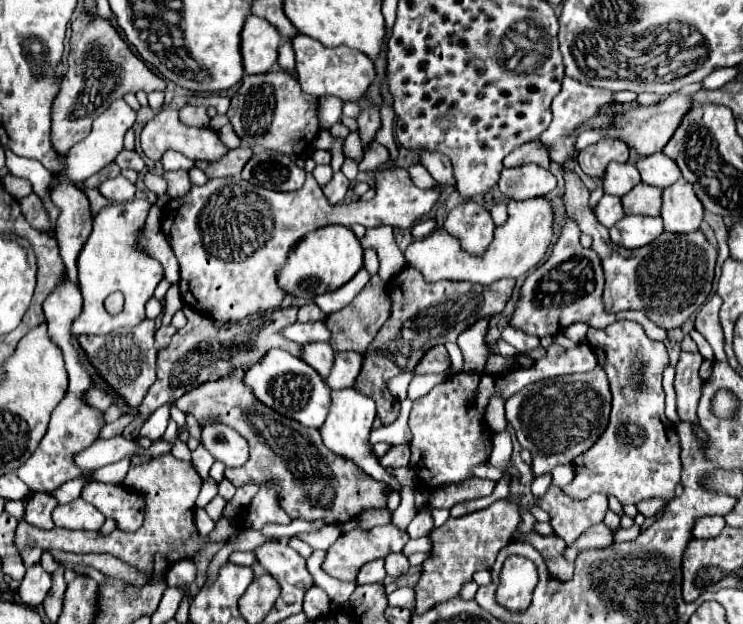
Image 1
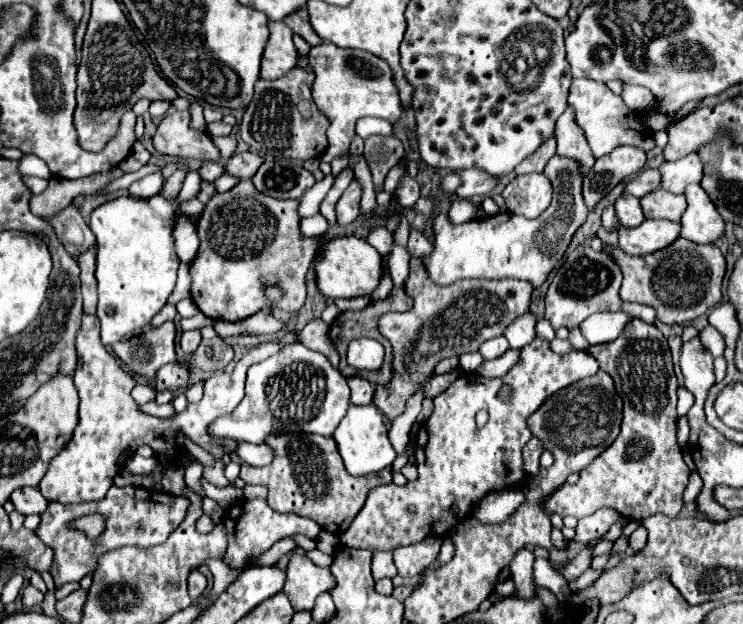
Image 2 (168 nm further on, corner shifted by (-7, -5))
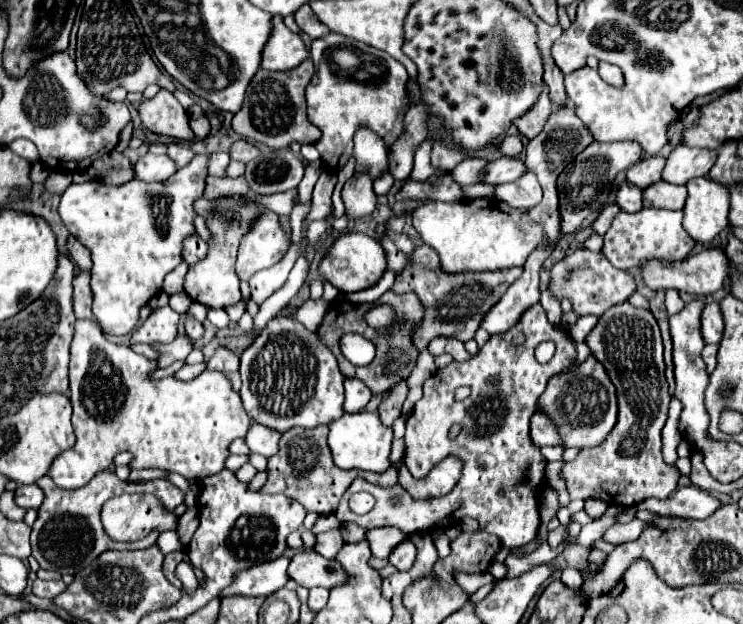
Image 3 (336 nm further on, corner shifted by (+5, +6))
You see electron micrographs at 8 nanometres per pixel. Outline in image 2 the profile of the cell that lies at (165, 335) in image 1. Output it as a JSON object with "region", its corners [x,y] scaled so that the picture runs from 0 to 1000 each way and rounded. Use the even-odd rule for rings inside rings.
{"region":[[[248,530],[242,540],[242,556],[248,566],[258,566],[269,550],[269,530]]]}

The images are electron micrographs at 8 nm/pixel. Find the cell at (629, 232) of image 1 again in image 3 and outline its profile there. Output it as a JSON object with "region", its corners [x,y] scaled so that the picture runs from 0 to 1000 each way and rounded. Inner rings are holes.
{"region":[[[867,333],[856,343],[834,340],[821,369],[813,378],[813,397],[810,407],[818,413],[818,420],[826,429],[848,433],[848,429],[864,429],[872,417],[894,417],[894,420],[913,420],[929,410],[937,388],[929,381],[929,375],[918,362],[918,340],[907,337],[888,337],[888,333]]]}

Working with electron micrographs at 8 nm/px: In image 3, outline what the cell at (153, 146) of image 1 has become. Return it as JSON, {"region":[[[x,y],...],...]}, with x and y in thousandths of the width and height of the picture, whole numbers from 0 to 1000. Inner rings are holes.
{"region":[[[221,141],[207,157],[191,160],[186,170],[186,183],[191,199],[207,215],[221,215],[253,228],[261,224],[261,212],[256,208],[250,176],[231,154],[231,147]]]}

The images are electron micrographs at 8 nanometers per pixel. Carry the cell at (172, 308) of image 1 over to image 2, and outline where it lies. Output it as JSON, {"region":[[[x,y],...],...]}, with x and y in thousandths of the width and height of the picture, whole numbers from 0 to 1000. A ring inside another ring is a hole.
{"region":[[[268,500],[264,508],[258,511],[242,511],[242,524],[245,527],[269,527],[277,521],[285,522],[288,513],[277,508],[272,500]]]}

